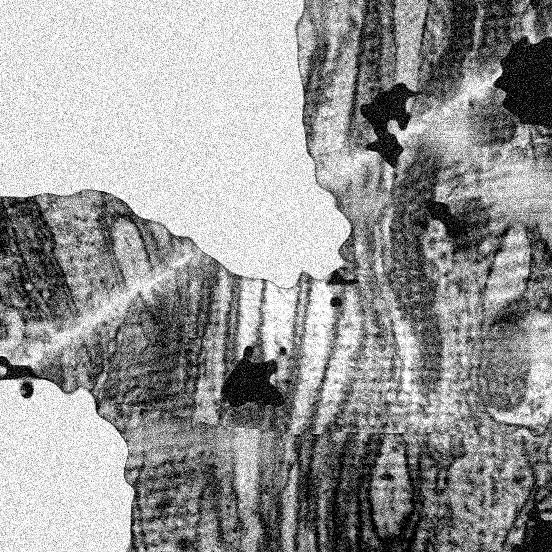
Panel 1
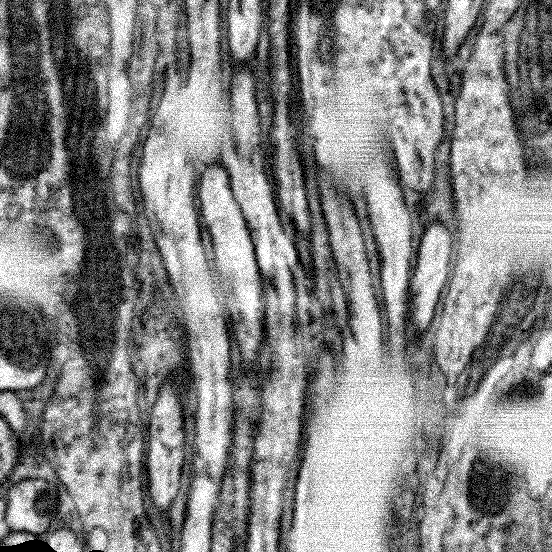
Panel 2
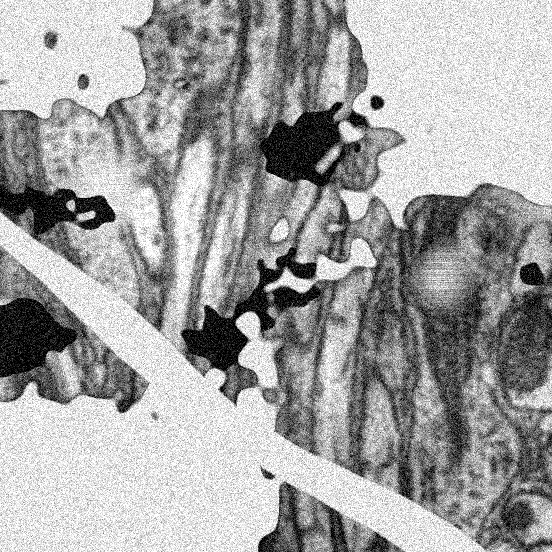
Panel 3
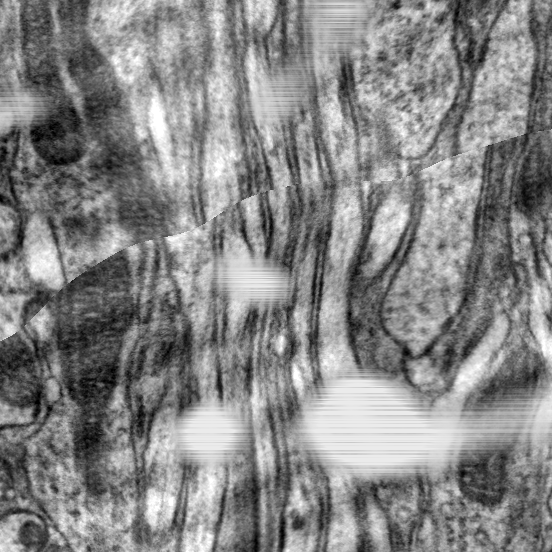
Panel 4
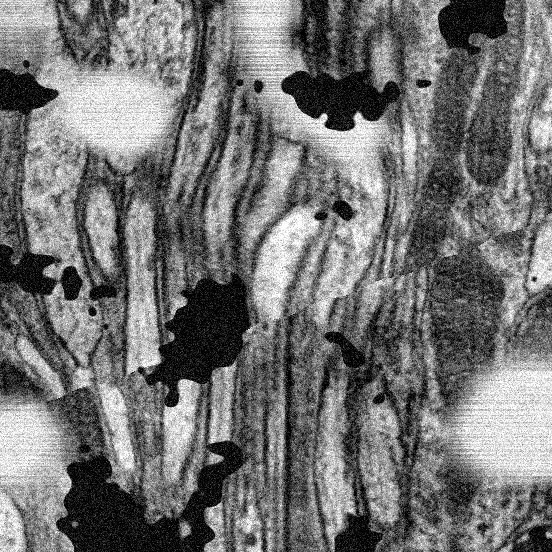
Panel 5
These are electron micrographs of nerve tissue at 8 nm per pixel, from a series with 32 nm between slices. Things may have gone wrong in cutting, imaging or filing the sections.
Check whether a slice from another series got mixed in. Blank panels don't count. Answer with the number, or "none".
none

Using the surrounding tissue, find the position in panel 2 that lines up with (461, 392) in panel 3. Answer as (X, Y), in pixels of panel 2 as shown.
(90, 372)

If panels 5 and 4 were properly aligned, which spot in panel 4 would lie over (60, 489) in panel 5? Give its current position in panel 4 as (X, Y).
(508, 526)

